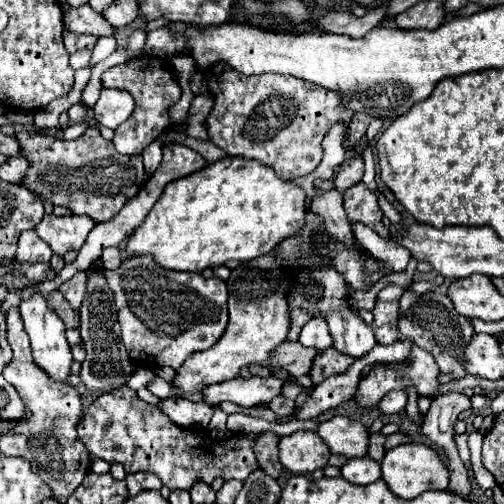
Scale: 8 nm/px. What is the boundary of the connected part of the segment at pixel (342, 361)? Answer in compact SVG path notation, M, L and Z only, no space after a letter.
M327 348L315 358L313 370L311 370L309 376L311 376L313 384L321 384L329 376L347 372L351 364L353 364L353 360L349 356L341 356L335 348Z

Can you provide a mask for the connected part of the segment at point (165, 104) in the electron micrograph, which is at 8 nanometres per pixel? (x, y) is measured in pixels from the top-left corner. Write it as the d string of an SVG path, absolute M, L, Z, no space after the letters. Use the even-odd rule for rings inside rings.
M147 54L106 70L102 74L102 86L127 90L135 100L135 112L131 114L131 120L119 126L113 136L113 144L121 154L141 154L171 124L167 110L171 104L179 102L181 98L181 88L173 80L171 72L163 68L163 60L147 56Z

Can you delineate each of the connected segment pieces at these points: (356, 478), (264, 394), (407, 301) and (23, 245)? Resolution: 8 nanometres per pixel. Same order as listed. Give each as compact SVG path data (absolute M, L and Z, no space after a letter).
M369 456L351 458L341 468L341 476L349 482L355 482L355 484L371 484L381 478L381 464L371 460Z
M237 376L233 380L225 380L203 388L203 402L209 404L211 408L217 408L221 402L229 400L233 404L249 408L259 402L271 402L275 396L281 394L283 384L285 382L275 376L267 376L267 378Z
M407 290L399 302L399 332L405 338L413 338L415 344L435 356L435 362L439 364L443 374L453 374L453 378L463 378L467 372L463 370L463 348L469 344L473 332L473 326L469 318L455 312L451 300L441 292L433 290L423 296L415 296L415 292Z
M27 230L19 236L15 262L19 264L49 262L49 246L35 234L35 230Z

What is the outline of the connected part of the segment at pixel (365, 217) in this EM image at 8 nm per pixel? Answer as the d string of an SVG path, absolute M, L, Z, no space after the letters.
M355 184L345 192L345 212L349 224L361 222L375 230L381 238L389 240L389 230L383 226L383 210L379 208L377 196L363 184Z

